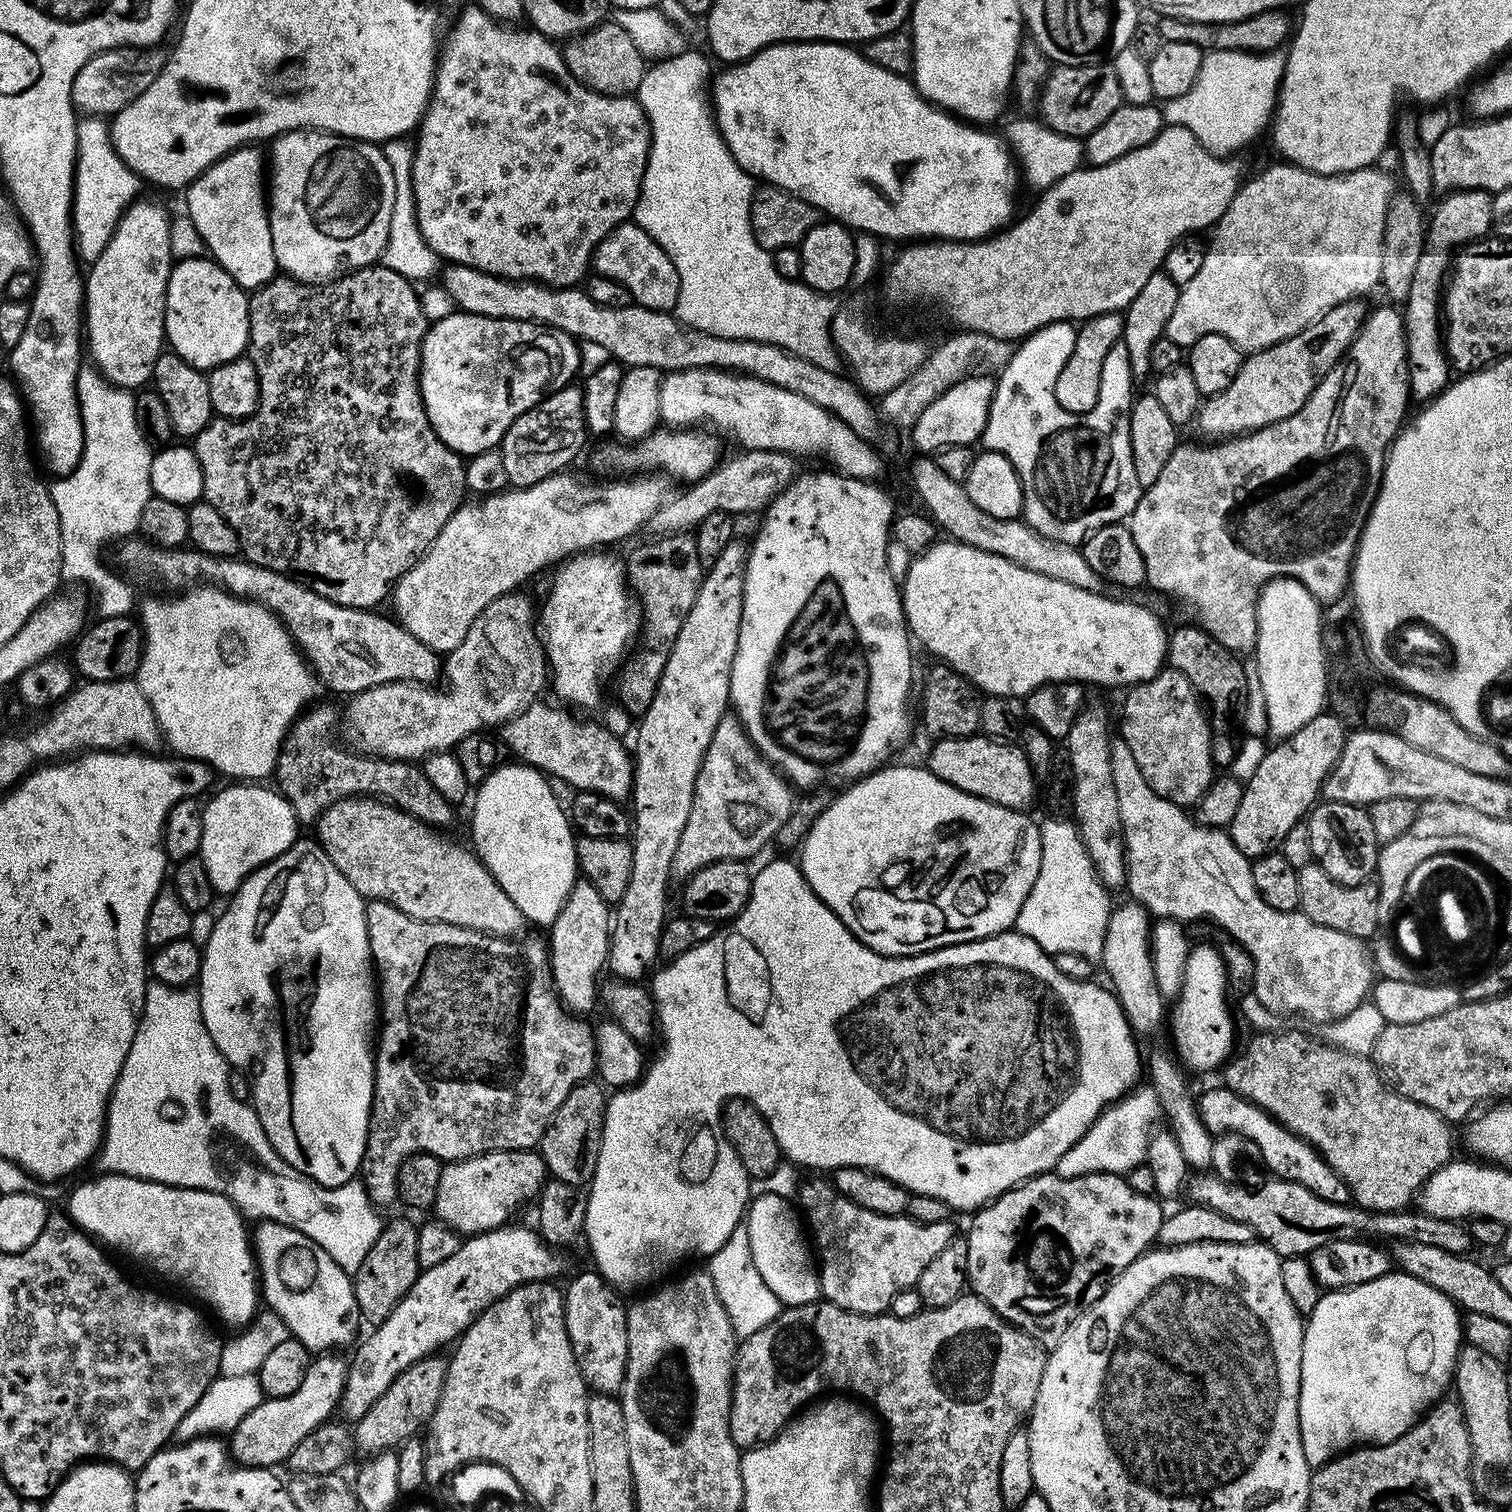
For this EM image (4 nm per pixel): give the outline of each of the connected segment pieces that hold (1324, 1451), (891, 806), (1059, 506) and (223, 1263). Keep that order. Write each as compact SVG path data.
M1393 1270L1382 1278L1374 1278L1374 1282L1359 1284L1343 1290L1328 1290L1321 1295L1318 1306L1307 1317L1304 1326L1304 1341L1302 1342L1302 1382L1300 1383L1300 1433L1302 1434L1302 1454L1306 1454L1309 1469L1315 1470L1328 1463L1333 1456L1341 1455L1357 1446L1375 1446L1389 1444L1402 1434L1406 1434L1417 1420L1433 1407L1449 1391L1456 1370L1456 1355L1462 1347L1462 1312L1461 1309L1446 1294L1434 1290L1434 1286L1426 1286L1418 1278L1410 1274Z
M885 766L877 768L857 780L855 784L847 785L839 793L837 800L833 799L828 808L812 824L799 849L798 863L804 873L806 882L822 898L834 914L853 932L868 948L882 953L884 956L917 956L923 952L933 952L946 946L965 944L981 940L987 936L997 936L1000 932L1009 931L1018 918L1018 910L1022 910L1022 902L1030 894L1034 886L1034 878L1038 878L1040 869L1040 824L1032 821L1028 814L1014 808L1003 808L989 800L966 794L950 782L942 782L927 768L892 768Z
M1059 320L1053 324L1042 326L1036 332L1023 337L1015 345L1012 357L1008 360L1008 365L1000 369L998 379L995 381L992 390L992 405L988 411L988 421L984 427L982 437L982 444L984 444L985 449L1002 453L1016 468L1016 473L1022 482L1022 490L1024 491L1024 511L1022 513L1024 523L1029 524L1035 532L1042 534L1046 538L1057 540L1063 544L1074 545L1079 545L1095 528L1127 521L1131 517L1132 511L1136 509L1142 491L1138 478L1134 478L1134 458L1130 454L1130 410L1134 399L1134 391L1132 392L1134 377L1130 370L1130 354L1126 350L1124 343L1116 344L1114 350L1110 350L1110 354L1106 354L1106 362L1102 366L1100 397L1094 406L1094 410L1084 412L1079 416L1073 412L1062 410L1062 406L1058 406L1058 398L1054 398L1054 386L1058 382L1058 374L1062 374L1062 366L1066 366L1066 358L1070 358L1070 350L1074 350L1077 331L1078 328L1075 323Z
M100 1174L97 1180L88 1180L85 1184L80 1184L73 1190L72 1197L68 1200L68 1208L66 1207L66 1215L80 1229L99 1241L101 1245L107 1246L109 1249L117 1248L118 1251L125 1252L130 1259L137 1260L138 1263L145 1264L146 1267L153 1268L154 1271L161 1272L164 1276L173 1276L182 1287L189 1288L197 1296L195 1299L205 1309L207 1309L206 1307L213 1308L216 1311L217 1318L222 1323L229 1324L232 1330L243 1328L256 1315L258 1311L258 1305L256 1305L256 1300L258 1304L258 1276L254 1271L254 1244L250 1239L250 1228L247 1228L249 1225L246 1223L245 1217L240 1215L240 1209L234 1207L225 1196L219 1196L216 1192L203 1192L197 1188L175 1188L169 1184L159 1184L153 1180L140 1180L137 1176Z

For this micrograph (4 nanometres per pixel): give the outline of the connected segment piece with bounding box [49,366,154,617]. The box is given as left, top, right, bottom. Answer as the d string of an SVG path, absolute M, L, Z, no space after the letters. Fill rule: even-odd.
M84 366L76 379L76 397L83 424L83 456L71 475L59 477L49 485L59 518L61 579L67 583L84 582L96 590L99 617L120 617L135 609L135 587L111 567L104 567L98 556L105 542L131 537L139 529L142 508L152 497L150 462L154 452L137 429L137 419L134 418L136 399L129 389L112 385L95 367Z

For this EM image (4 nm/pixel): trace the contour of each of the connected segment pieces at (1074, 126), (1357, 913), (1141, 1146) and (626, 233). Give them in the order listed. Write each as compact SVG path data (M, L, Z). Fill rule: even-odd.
M1107 63L1078 66L1061 64L1048 73L1048 80L1040 92L1038 116L1044 125L1053 128L1058 134L1083 138L1098 130L1098 126L1102 126L1102 122L1106 122L1106 118L1110 118L1110 114L1114 114L1121 103L1116 72Z
M1313 862L1298 870L1298 890L1302 894L1299 911L1306 918L1318 922L1318 926L1342 930L1342 934L1350 934L1363 941L1367 941L1368 936L1375 937L1376 931L1381 931L1382 925L1378 918L1379 886L1376 882L1342 886L1342 882L1334 882L1334 878L1330 878L1322 866Z
M1129 1094L1123 1100L1116 1101L1115 1104L1107 1107L1101 1112L1100 1117L1090 1126L1090 1130L1086 1130L1086 1134L1082 1134L1082 1138L1078 1142L1074 1142L1074 1146L1070 1146L1070 1150L1066 1150L1066 1154L1062 1154L1062 1158L1056 1163L1054 1171L1062 1178L1078 1178L1086 1174L1094 1174L1095 1172L1119 1172L1127 1174L1131 1168L1145 1163L1148 1155L1148 1137L1152 1124L1152 1119L1157 1115L1161 1115L1162 1109L1158 1099L1143 1100L1137 1094Z
M635 222L619 224L596 248L591 267L599 275L614 278L626 290L630 290L633 301L641 308L655 312L672 312L678 302L679 276L673 262L642 226Z

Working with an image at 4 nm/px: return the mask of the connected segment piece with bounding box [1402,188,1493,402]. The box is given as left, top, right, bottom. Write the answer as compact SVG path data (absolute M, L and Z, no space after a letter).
M1461 188L1441 195L1440 205L1432 220L1430 216L1426 228L1426 247L1422 258L1418 258L1414 283L1402 308L1408 347L1408 386L1411 395L1415 399L1417 396L1420 402L1439 396L1450 383L1450 365L1442 339L1442 289L1450 272L1450 253L1492 232L1492 197L1493 193L1483 192L1480 188Z

